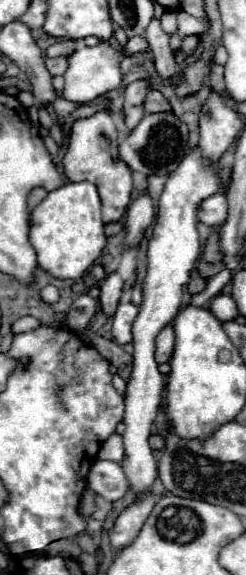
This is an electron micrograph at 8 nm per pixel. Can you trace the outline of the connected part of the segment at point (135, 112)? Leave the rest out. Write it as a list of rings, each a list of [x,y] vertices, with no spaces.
[[[137,80],[133,84],[129,84],[125,88],[125,106],[123,106],[123,114],[125,114],[125,126],[127,126],[127,134],[139,124],[139,120],[143,118],[143,100],[145,100],[145,92],[147,86],[145,82]]]

